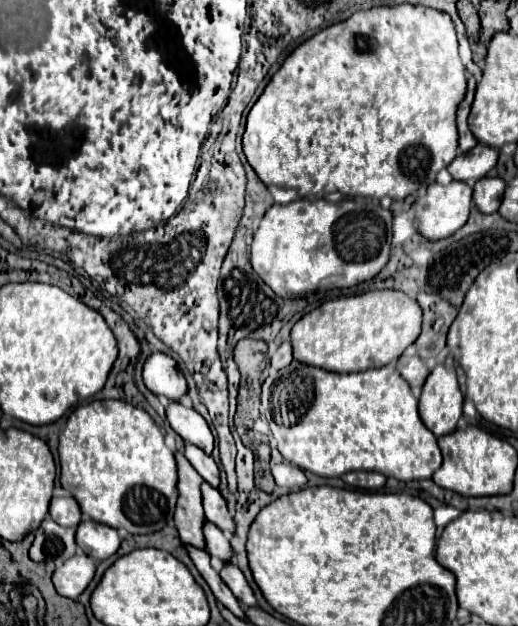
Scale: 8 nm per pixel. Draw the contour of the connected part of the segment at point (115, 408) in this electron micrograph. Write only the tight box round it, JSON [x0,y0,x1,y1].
[60,401,178,533]

